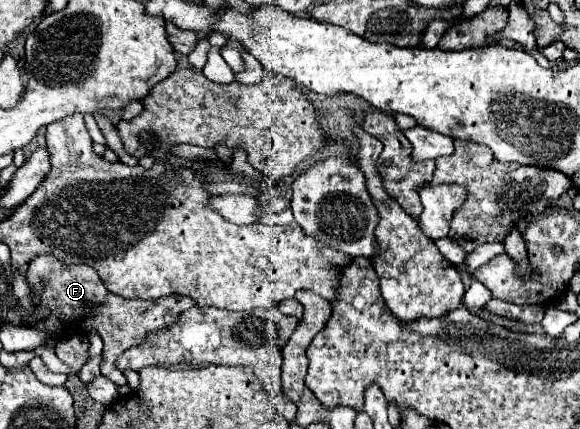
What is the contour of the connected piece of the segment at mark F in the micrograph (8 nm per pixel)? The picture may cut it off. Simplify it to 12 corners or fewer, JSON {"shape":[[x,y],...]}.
{"shape":[[38,255],[44,283],[26,327],[56,339],[98,333],[100,373],[126,385],[116,359],[194,307],[110,293],[88,265]]}

